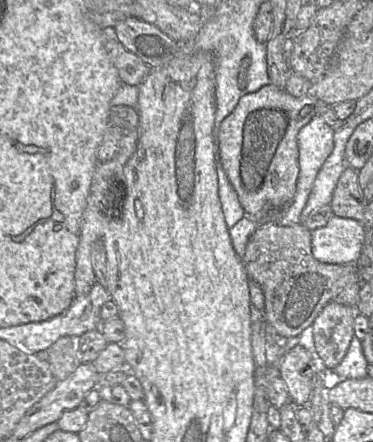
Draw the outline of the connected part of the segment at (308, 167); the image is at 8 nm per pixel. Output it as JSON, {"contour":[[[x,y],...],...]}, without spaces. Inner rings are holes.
{"contour":[[[316,115],[298,134],[299,175],[296,194],[284,215],[276,222],[282,226],[301,224],[301,213],[307,203],[316,176],[334,148],[334,128]]]}

